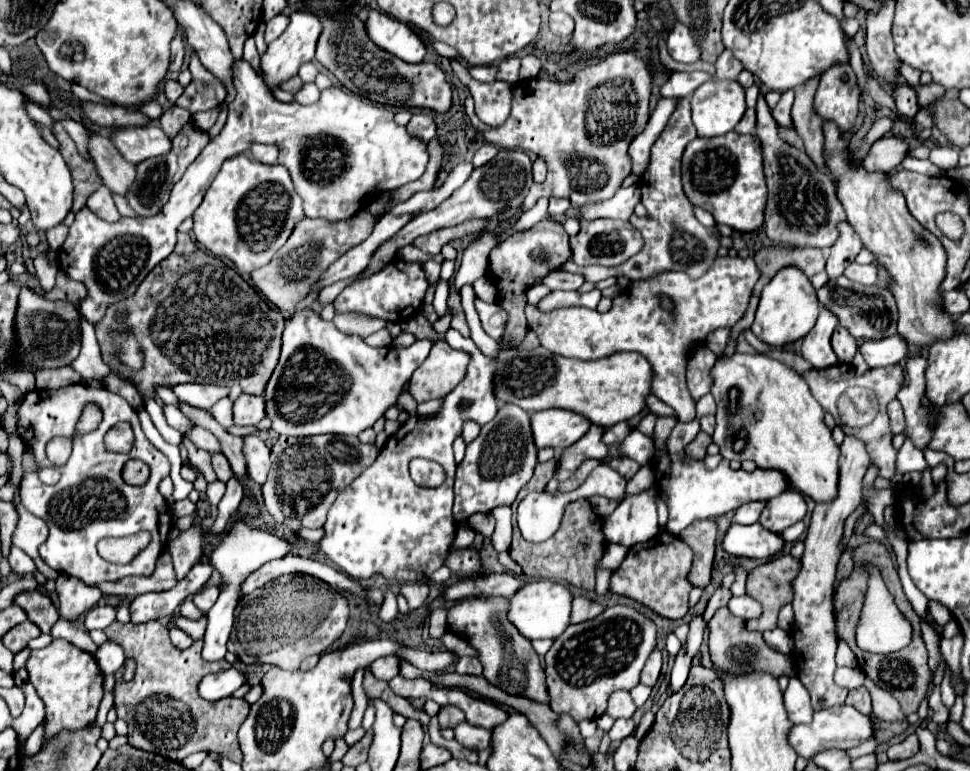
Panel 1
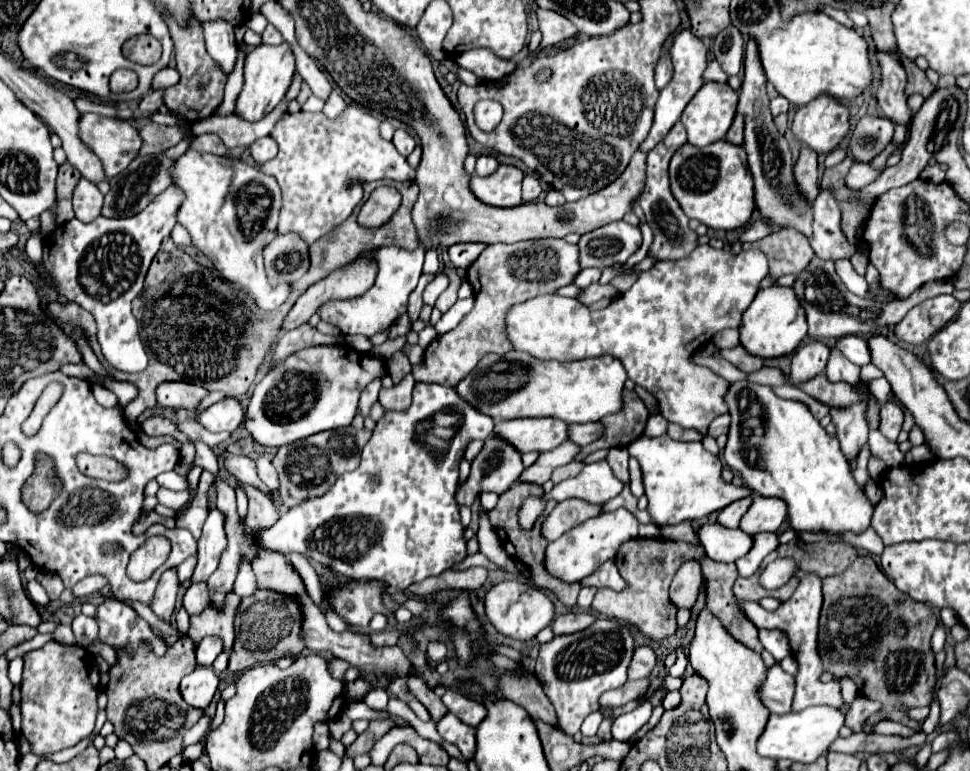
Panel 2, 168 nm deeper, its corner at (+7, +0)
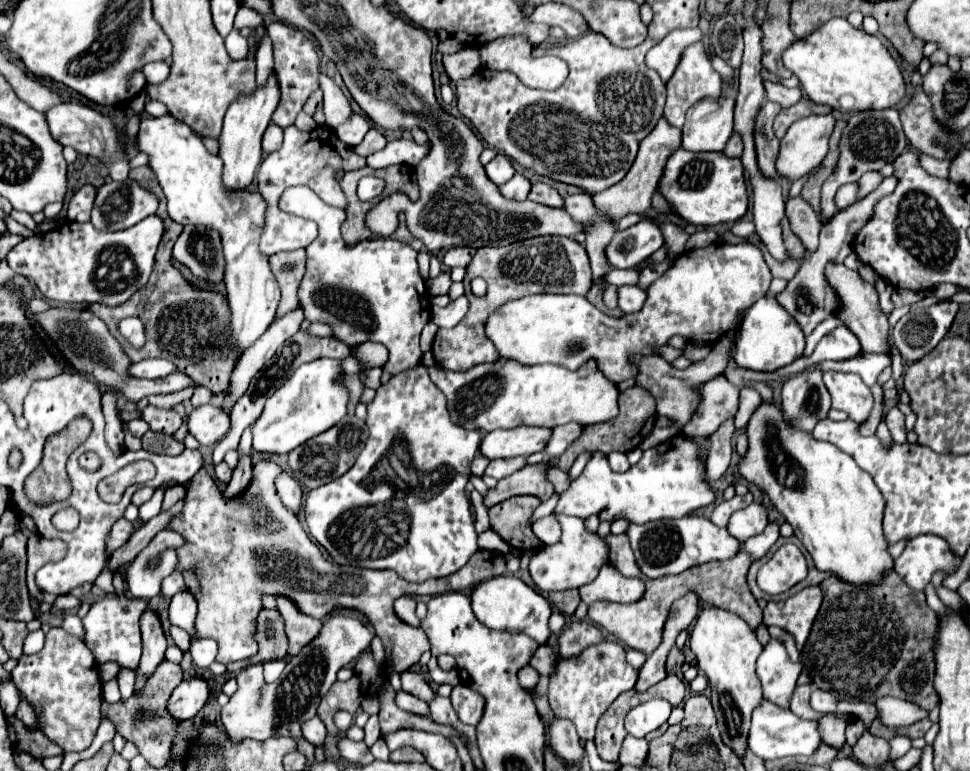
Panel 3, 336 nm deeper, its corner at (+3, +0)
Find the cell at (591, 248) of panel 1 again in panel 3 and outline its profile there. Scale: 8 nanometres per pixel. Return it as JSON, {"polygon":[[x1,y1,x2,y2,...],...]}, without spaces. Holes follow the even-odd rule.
{"polygon":[[640,220,628,230,616,230,604,254,614,268,634,268,646,260,652,252,662,246,662,232,658,224,650,220]]}

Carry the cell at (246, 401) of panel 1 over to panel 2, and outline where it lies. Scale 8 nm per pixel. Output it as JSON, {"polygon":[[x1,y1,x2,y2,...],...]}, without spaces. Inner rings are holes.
{"polygon":[[222,398,196,416,196,422,210,432,234,432,242,424,242,420,244,408,236,398]]}

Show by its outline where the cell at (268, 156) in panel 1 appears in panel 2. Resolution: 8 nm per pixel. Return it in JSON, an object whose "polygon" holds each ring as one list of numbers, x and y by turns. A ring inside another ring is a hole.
{"polygon":[[272,136,260,138,250,146,250,154,258,164,264,164,278,154,278,144,276,144,276,140,272,140]]}

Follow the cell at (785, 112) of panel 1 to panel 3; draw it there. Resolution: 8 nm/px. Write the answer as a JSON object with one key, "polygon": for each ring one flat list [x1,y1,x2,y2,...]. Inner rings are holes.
{"polygon":[[764,82,764,88,766,88,766,98,772,100,772,102,776,102,776,104,780,104,782,110,794,106,794,104,802,98,800,88,792,88,792,90,788,90,786,86,782,86,782,84,774,84,774,82]]}

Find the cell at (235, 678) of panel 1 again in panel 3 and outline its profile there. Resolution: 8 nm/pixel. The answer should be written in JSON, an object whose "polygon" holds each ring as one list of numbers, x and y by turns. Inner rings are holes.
{"polygon":[[188,678,182,680,180,686,172,692,168,708,176,716,176,720,194,718,208,702,210,686,204,678]]}

